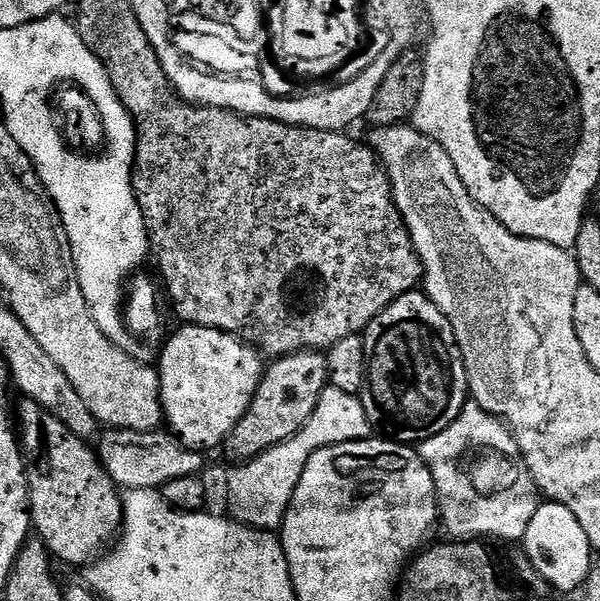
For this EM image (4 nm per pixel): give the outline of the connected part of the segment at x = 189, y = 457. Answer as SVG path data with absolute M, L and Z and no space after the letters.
M116 428L105 434L107 436L103 435L96 444L98 459L102 461L106 473L122 490L132 488L136 490L144 490L145 488L161 490L163 486L168 482L175 481L176 478L199 475L203 471L201 468L206 464L207 457L203 453L193 452L191 448L184 446L166 430L141 432L140 430Z

